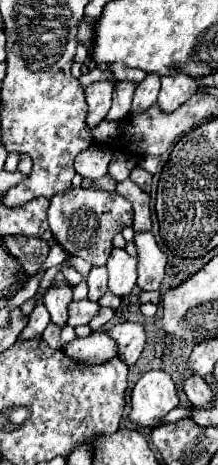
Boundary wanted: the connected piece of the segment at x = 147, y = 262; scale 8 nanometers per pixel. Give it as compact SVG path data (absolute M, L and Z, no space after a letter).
M151 232L135 234L137 254L139 254L139 278L137 286L141 290L159 290L165 278L165 254L157 246Z

